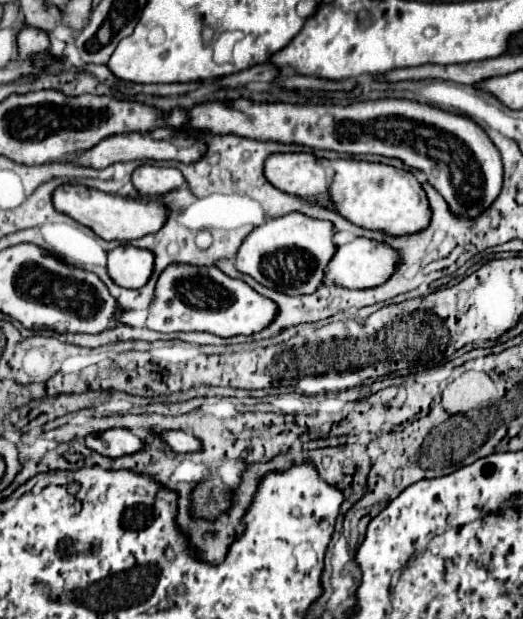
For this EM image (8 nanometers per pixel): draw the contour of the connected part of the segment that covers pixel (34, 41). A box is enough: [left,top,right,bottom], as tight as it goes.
[17,26,47,60]

